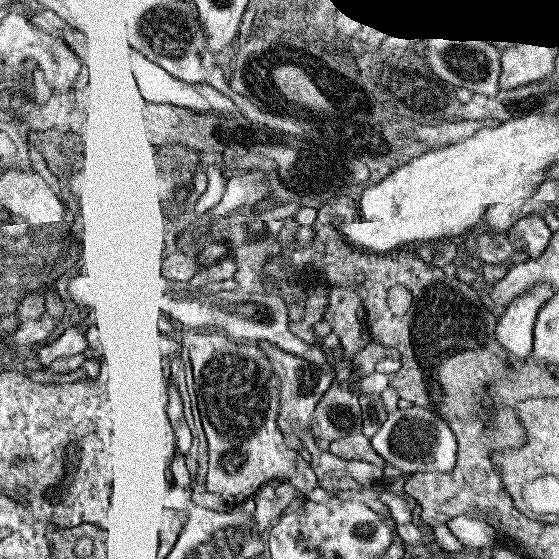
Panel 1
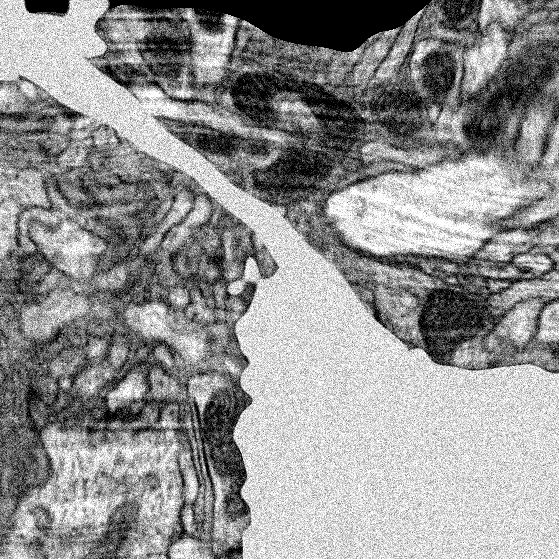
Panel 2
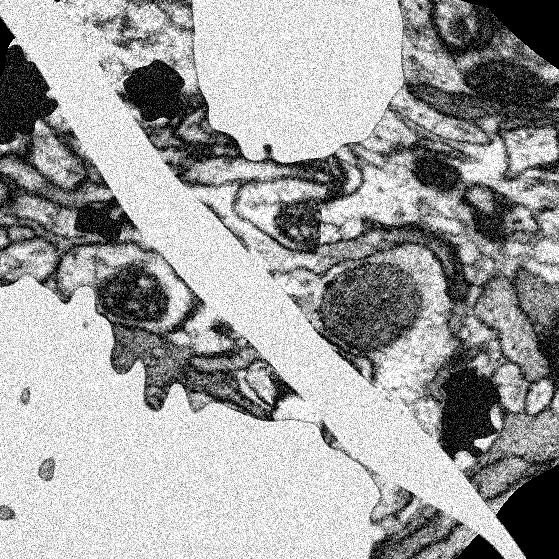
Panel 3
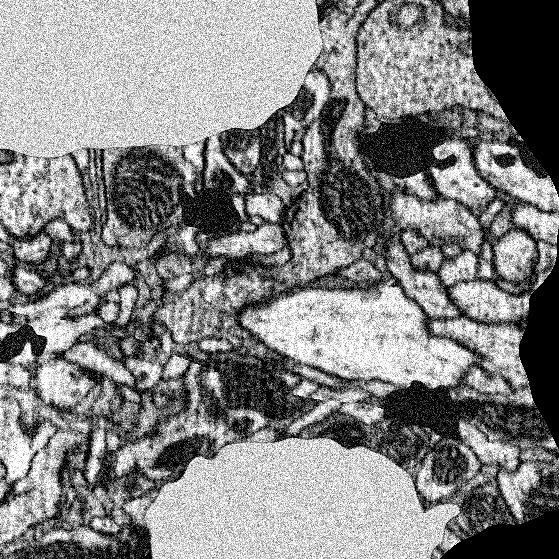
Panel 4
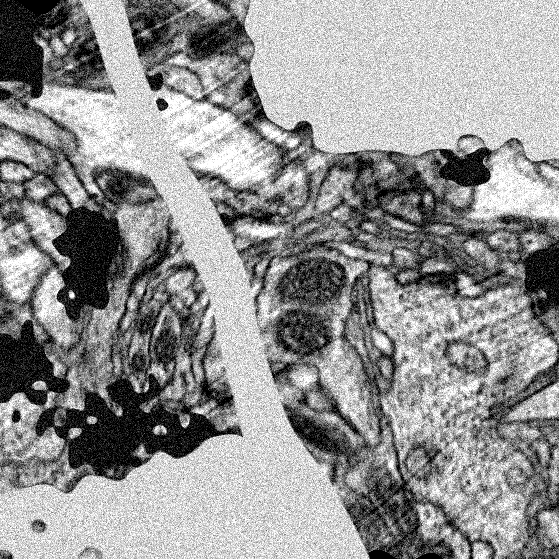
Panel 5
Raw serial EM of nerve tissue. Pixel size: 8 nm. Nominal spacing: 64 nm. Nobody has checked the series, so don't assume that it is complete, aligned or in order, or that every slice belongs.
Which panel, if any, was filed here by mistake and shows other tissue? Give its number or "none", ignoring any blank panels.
3

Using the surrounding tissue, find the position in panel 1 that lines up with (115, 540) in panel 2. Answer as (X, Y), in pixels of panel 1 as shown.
(58, 474)

